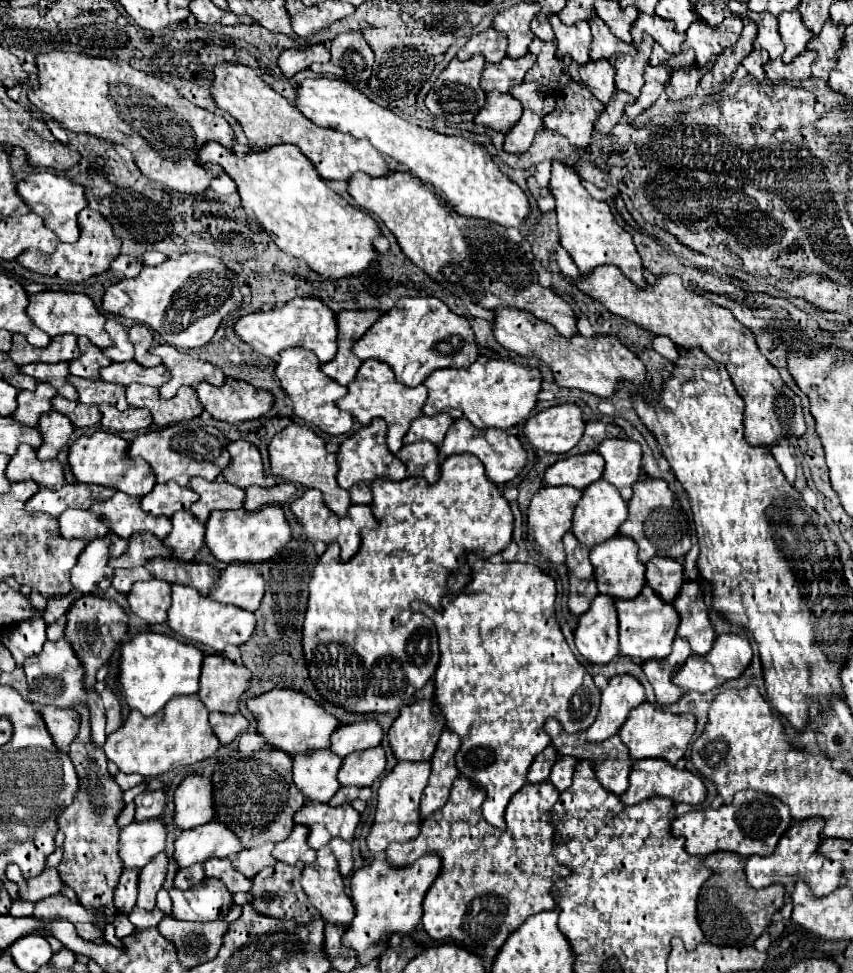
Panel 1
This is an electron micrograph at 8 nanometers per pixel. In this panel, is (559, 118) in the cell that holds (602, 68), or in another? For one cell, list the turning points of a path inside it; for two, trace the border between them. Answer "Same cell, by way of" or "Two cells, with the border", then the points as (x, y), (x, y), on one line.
Two cells, with the border (572, 81), (582, 85), (584, 89), (590, 90), (597, 100), (605, 104)

